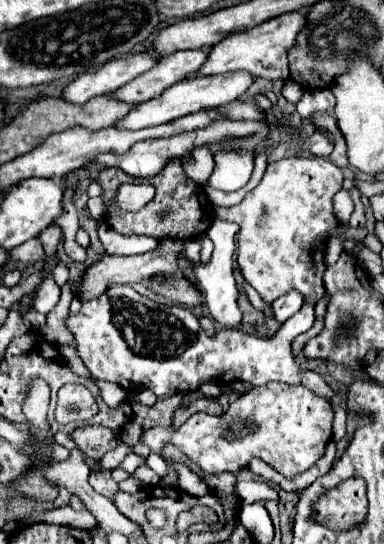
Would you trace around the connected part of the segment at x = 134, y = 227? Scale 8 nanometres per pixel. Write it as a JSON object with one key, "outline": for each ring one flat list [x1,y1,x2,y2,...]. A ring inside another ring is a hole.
{"outline":[[171,159,163,169,161,173,157,173,155,177,147,179,147,183,151,183,157,193,155,197,145,205,141,207,139,211,131,213,131,211,123,211,123,209,117,209,117,207,109,207,107,215,105,215,105,221,119,233,123,235,149,235,149,237,155,237,155,239,165,239,165,237,177,237,177,239,195,239,199,237,201,233,205,233,213,221,213,205,211,201,207,199,205,191,195,183,191,181,183,167,181,167,181,159],[169,209,171,213,161,217,161,213]]}

